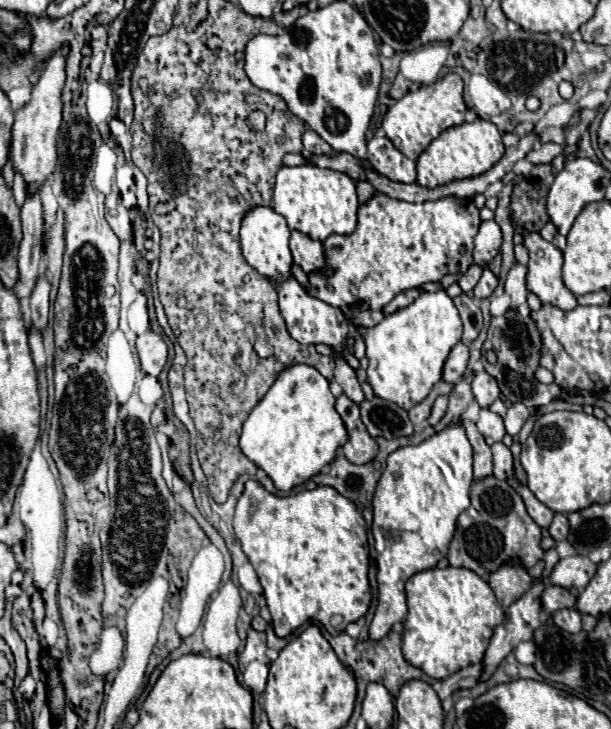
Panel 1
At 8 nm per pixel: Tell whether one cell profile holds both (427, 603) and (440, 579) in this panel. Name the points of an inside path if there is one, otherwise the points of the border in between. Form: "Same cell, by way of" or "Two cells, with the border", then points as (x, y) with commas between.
Same cell, by way of (435, 591)

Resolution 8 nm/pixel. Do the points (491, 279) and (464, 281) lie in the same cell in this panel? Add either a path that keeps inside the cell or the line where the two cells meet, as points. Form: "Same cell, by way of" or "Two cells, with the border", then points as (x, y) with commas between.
Two cells, with the border (471, 294), (473, 288), (475, 287), (475, 284), (477, 284), (479, 278), (481, 278), (481, 274), (483, 273), (484, 267)

